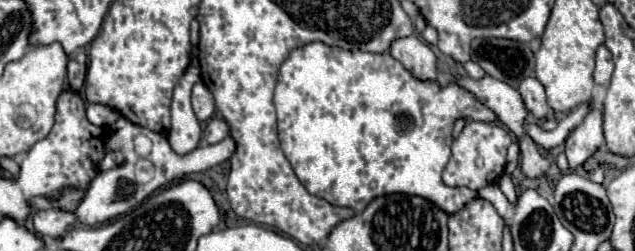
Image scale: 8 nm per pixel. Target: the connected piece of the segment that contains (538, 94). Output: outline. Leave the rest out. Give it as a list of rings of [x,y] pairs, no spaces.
[[[525,78],[519,86],[519,92],[523,96],[523,102],[527,106],[527,110],[535,116],[535,118],[547,118],[551,114],[551,108],[547,104],[545,98],[545,88],[537,78]]]

